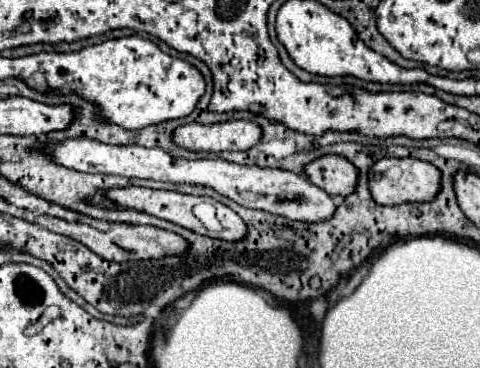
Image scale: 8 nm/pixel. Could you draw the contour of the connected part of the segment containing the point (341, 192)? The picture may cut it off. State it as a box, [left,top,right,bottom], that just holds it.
[306,156,358,196]

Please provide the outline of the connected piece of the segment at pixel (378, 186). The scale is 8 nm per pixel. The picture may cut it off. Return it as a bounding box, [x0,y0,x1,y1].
[370,158,440,204]

